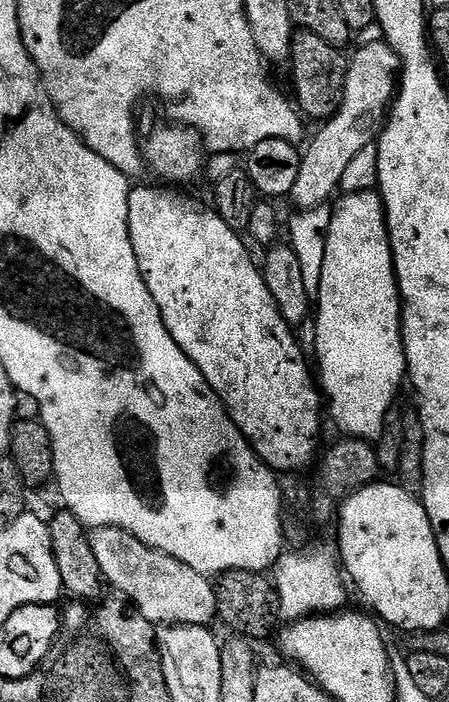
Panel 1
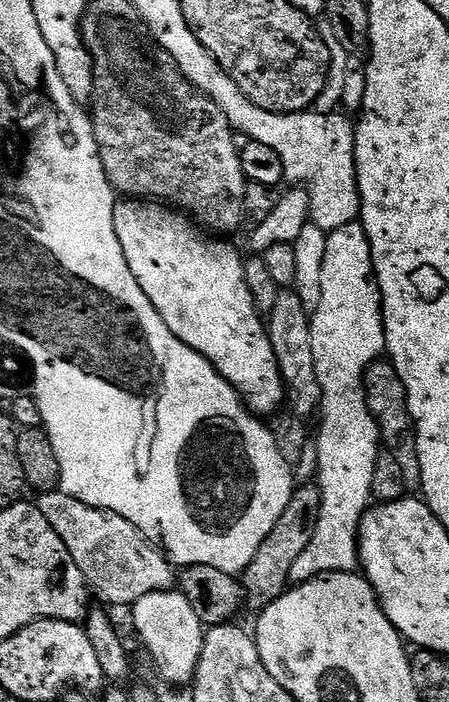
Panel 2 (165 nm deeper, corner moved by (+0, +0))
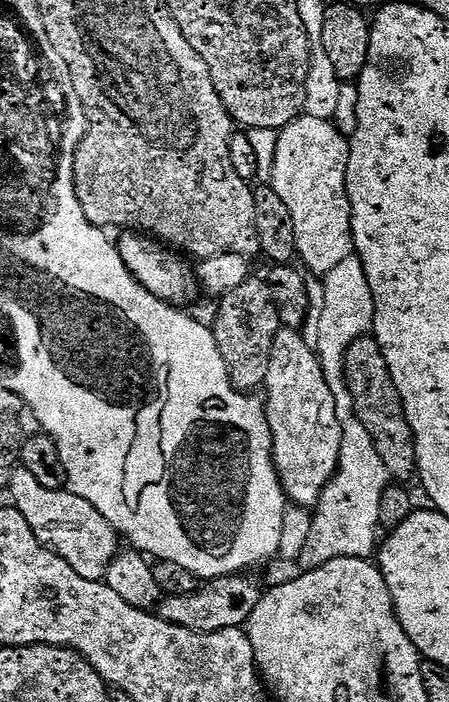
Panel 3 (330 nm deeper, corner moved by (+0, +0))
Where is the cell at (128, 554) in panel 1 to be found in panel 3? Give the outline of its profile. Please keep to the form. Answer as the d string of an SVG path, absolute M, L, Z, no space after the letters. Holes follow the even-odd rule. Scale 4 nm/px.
M22 466L17 468L6 492L12 495L14 507L26 522L30 522L30 530L34 530L38 542L74 566L74 571L82 574L82 578L104 580L107 577L112 560L121 551L122 540L110 522L106 522L106 518L102 518L86 498L78 498L67 490L46 490L46 486L42 486L42 482Z

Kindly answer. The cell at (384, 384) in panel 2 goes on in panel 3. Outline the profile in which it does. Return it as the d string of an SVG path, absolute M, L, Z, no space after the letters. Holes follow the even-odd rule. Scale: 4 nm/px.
M371 334L363 336L350 346L346 354L344 377L354 398L356 417L366 426L374 442L374 450L378 450L378 458L386 462L389 477L396 482L415 481L418 473L414 434L410 430L410 422L406 418L398 386L394 386L394 378L390 378L390 366L386 366L386 354L382 354L382 346L378 346L375 336Z

